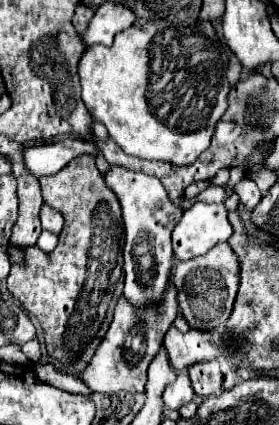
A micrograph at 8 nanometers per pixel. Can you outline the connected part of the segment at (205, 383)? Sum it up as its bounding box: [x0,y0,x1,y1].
[188,360,224,398]

